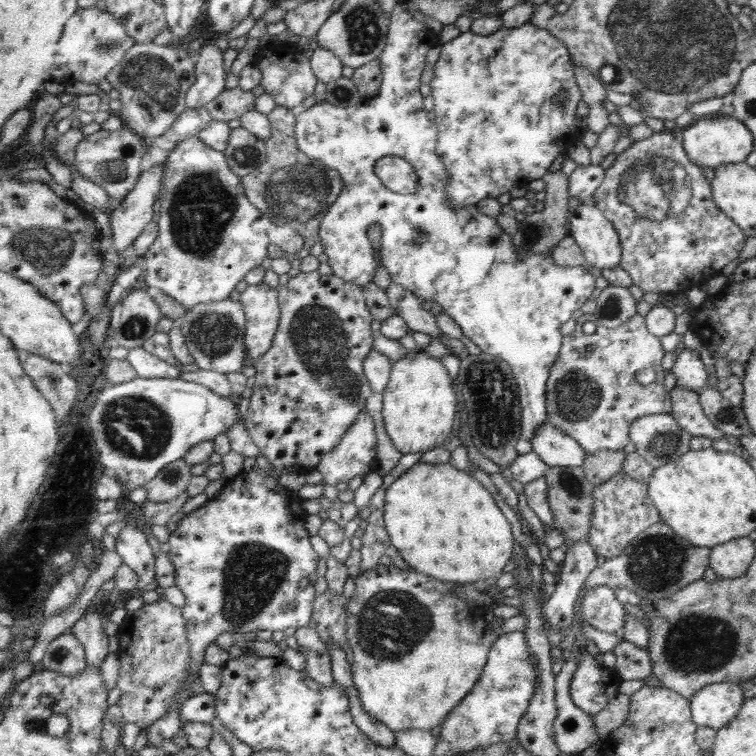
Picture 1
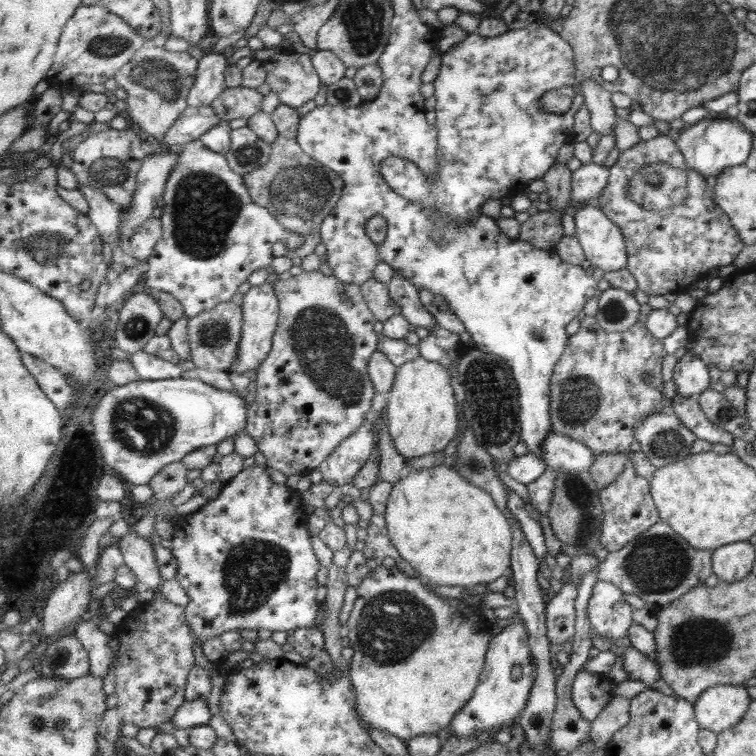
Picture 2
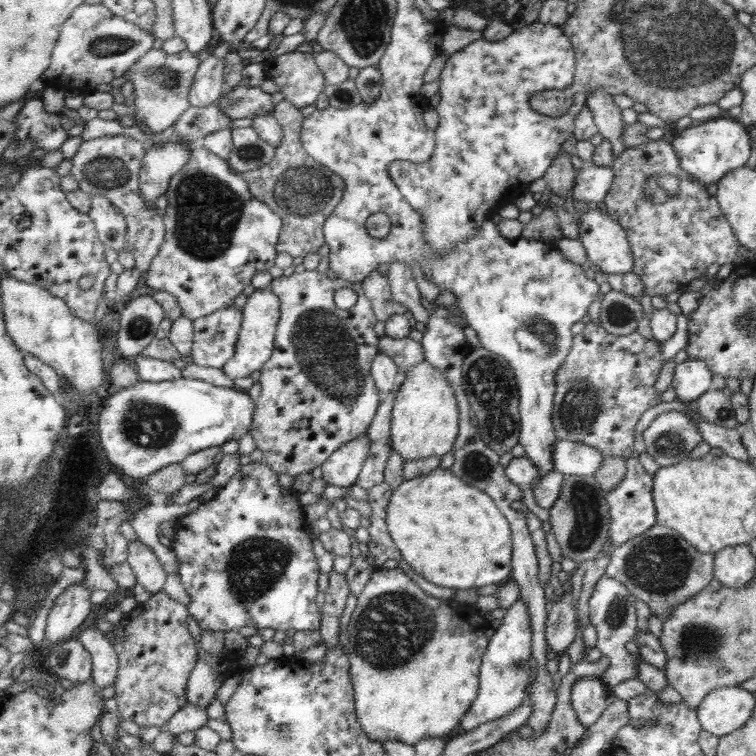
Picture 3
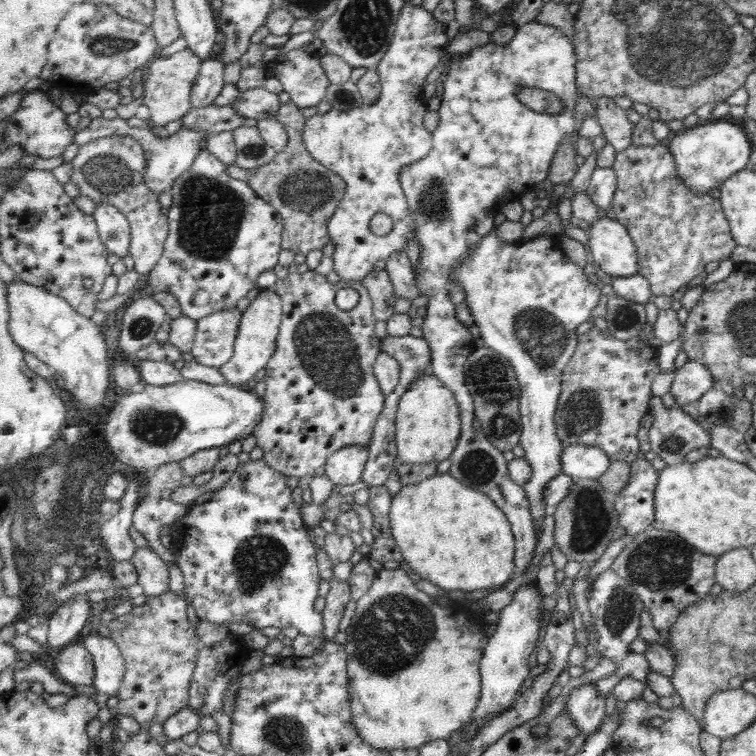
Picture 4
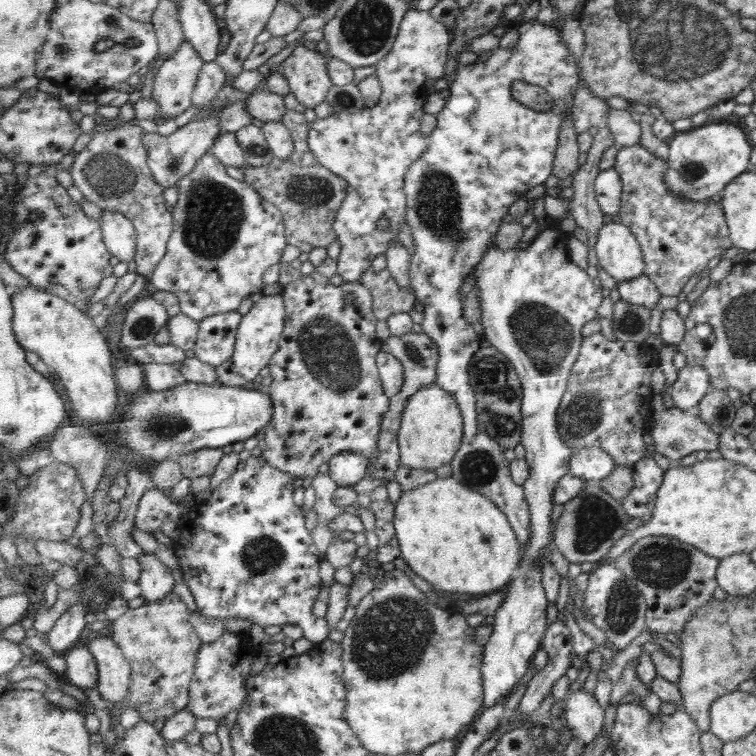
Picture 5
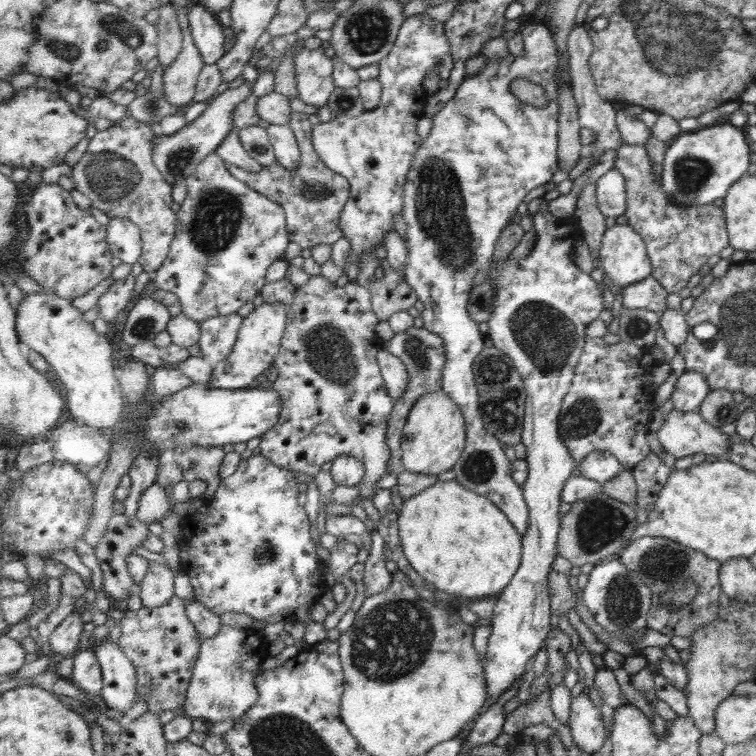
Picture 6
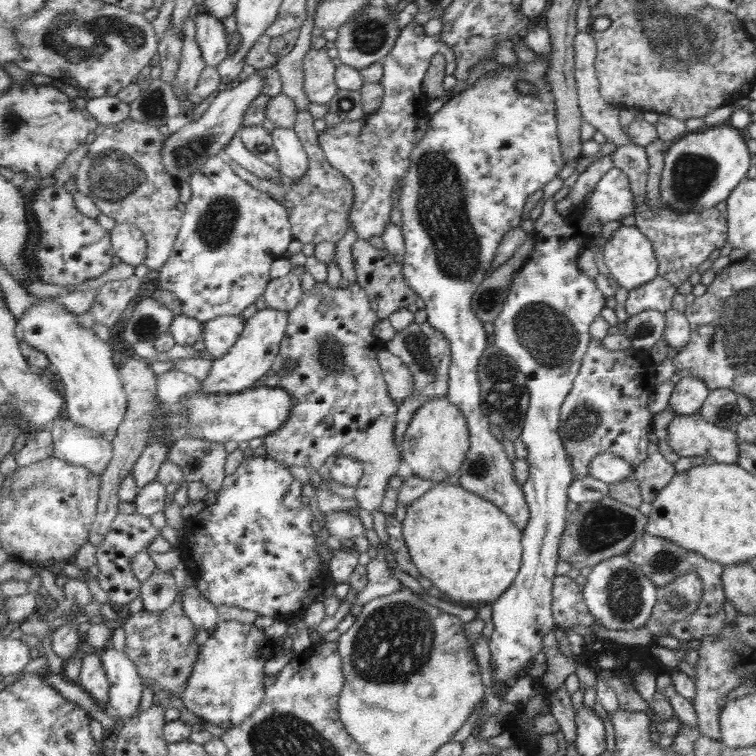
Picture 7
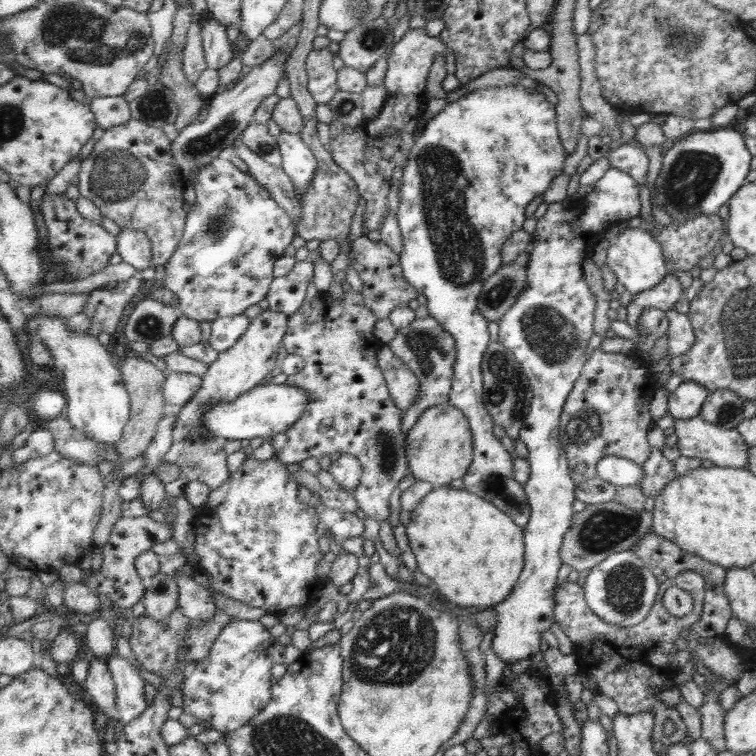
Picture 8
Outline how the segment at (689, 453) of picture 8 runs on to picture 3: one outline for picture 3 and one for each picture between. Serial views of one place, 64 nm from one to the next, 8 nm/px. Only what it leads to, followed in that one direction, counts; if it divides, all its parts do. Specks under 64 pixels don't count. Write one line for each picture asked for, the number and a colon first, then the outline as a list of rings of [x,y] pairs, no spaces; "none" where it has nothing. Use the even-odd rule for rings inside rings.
3: [[[683,412],[659,414],[643,432],[645,452],[661,466],[679,464],[689,452],[703,442],[695,424]]]
4: [[[657,396],[651,398],[651,408],[649,414],[653,416],[651,428],[649,428],[649,448],[655,456],[659,456],[667,466],[679,466],[685,462],[685,456],[697,448],[711,448],[709,432],[703,430],[695,420],[689,418],[689,414],[681,412],[681,408],[663,408],[661,400]]]
5: [[[653,394],[649,402],[649,412],[651,412],[651,428],[649,434],[653,438],[653,448],[657,454],[665,456],[671,460],[671,464],[677,468],[679,460],[685,458],[687,454],[693,452],[709,452],[719,448],[719,434],[709,430],[709,424],[703,422],[695,412],[683,412],[679,408],[665,408],[661,404],[661,394]]]
6: [[[667,412],[657,430],[657,440],[663,452],[675,460],[695,454],[713,454],[717,460],[727,460],[729,452],[729,436],[721,434],[697,412]]]
7: [[[675,414],[661,436],[665,438],[667,446],[679,458],[691,458],[691,456],[707,458],[709,456],[709,458],[715,460],[715,464],[737,464],[737,458],[739,458],[739,452],[737,452],[739,438],[737,438],[737,434],[703,420],[699,414],[691,414],[691,416]]]

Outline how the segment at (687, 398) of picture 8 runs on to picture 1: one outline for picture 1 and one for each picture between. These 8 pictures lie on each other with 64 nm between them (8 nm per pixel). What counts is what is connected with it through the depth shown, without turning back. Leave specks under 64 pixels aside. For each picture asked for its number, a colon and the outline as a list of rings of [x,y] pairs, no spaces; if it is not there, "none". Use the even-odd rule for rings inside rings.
1: [[[683,350],[677,354],[675,364],[671,368],[677,386],[687,388],[691,392],[699,392],[701,388],[707,388],[707,372],[699,360],[697,352]]]
2: [[[691,352],[683,354],[673,368],[673,384],[677,388],[677,394],[685,398],[699,396],[711,386],[707,364],[703,360],[697,360]]]
3: [[[687,358],[675,366],[671,388],[675,390],[677,400],[681,404],[687,404],[695,402],[703,392],[707,392],[707,388],[711,386],[711,378],[713,372],[709,372],[705,362]]]
4: [[[687,360],[683,366],[673,370],[673,382],[671,382],[669,392],[675,400],[675,406],[679,408],[679,406],[699,400],[711,388],[713,388],[713,380],[711,380],[705,364]]]
5: [[[683,366],[677,370],[677,380],[671,384],[673,408],[683,412],[695,412],[699,400],[709,392],[707,372],[701,366]]]
6: [[[685,372],[677,378],[675,388],[671,392],[671,402],[673,408],[679,412],[697,412],[697,408],[701,406],[703,398],[711,392],[711,388],[707,388],[703,376],[699,376],[699,372]]]
7: [[[685,376],[685,378],[679,378],[679,382],[673,386],[669,406],[675,414],[691,416],[699,412],[707,394],[709,394],[709,388],[705,388],[701,380]]]

